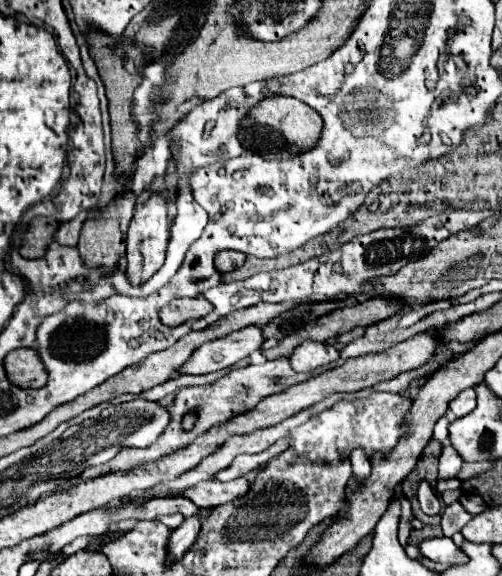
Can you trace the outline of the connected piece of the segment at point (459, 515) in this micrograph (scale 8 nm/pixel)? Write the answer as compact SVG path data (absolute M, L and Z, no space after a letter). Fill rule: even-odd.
M453 502L449 504L447 508L443 510L441 514L441 528L443 528L443 534L447 538L451 538L455 532L459 532L473 516L469 512L465 512L465 508L459 504L459 502Z

